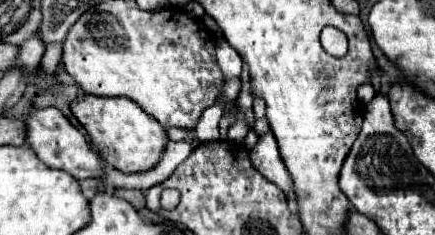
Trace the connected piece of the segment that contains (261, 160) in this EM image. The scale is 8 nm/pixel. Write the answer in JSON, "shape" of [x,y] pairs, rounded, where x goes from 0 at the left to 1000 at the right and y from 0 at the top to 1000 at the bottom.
{"shape":[[[623,562],[600,579],[595,613],[577,638],[577,681],[586,681],[586,706],[595,715],[600,740],[609,740],[609,757],[618,757],[628,783],[637,783],[655,817],[664,894],[687,911],[687,860],[683,860],[683,834],[674,817],[669,749],[664,749],[646,664],[641,664],[637,604],[632,604],[632,579]]]}

